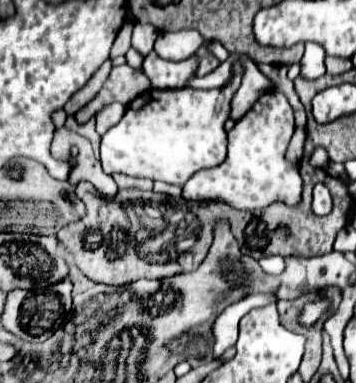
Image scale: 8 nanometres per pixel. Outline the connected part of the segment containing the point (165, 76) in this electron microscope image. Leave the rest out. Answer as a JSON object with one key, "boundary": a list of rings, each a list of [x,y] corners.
{"boundary":[[[152,51],[150,55],[144,57],[142,69],[146,77],[150,77],[154,89],[182,89],[192,77],[196,77],[198,57],[190,57],[186,61],[174,63],[174,61],[160,59]]]}

